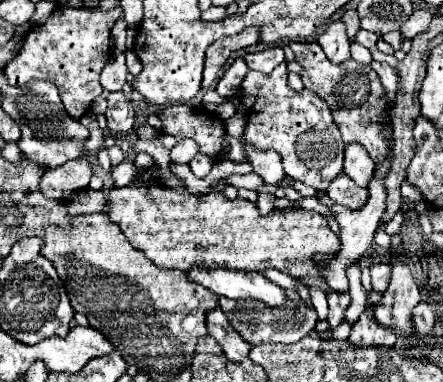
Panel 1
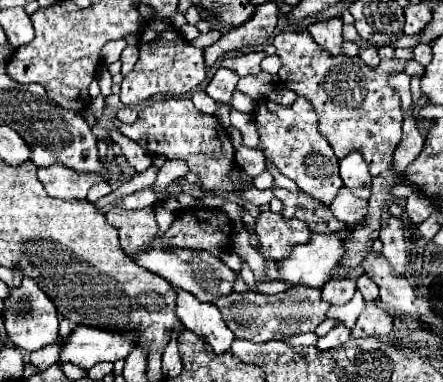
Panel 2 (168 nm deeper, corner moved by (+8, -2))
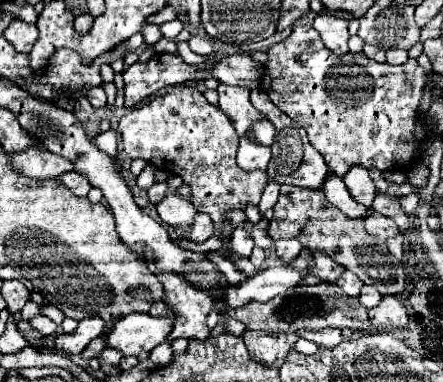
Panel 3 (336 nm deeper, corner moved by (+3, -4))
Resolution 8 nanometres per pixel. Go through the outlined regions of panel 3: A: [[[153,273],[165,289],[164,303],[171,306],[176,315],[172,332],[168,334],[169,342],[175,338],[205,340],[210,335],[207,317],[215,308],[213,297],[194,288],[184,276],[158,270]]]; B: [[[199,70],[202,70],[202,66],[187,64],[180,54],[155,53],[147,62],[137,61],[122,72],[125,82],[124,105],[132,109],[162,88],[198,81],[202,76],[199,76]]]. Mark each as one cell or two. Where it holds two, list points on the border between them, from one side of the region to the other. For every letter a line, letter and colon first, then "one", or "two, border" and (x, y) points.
A: one
B: one

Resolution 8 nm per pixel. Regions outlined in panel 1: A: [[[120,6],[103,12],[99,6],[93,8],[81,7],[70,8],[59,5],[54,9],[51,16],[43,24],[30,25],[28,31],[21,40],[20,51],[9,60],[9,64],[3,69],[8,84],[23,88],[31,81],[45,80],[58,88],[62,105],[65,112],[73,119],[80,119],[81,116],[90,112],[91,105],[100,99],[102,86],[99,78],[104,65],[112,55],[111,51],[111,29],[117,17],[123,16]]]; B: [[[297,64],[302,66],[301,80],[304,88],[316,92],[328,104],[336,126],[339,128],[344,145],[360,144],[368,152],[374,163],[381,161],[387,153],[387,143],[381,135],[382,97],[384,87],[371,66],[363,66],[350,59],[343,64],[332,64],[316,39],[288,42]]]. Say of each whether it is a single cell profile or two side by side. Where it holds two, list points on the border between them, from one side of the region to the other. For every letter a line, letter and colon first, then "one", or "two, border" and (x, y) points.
A: one
B: one

